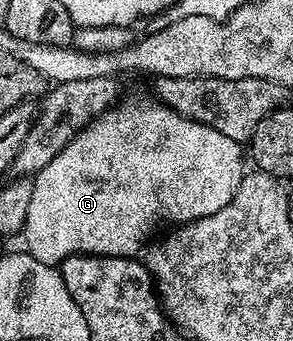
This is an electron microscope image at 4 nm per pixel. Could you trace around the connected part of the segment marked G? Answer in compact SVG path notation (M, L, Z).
M157 98L151 100L130 100L127 104L120 105L119 103L117 106L107 108L102 115L94 117L69 144L62 147L62 152L56 154L52 162L48 162L38 172L33 173L32 198L28 198L28 218L24 229L24 237L26 236L24 248L31 256L35 256L40 262L55 266L61 265L62 261L69 256L129 256L134 258L143 251L147 241L155 235L153 234L154 228L166 223L170 223L170 226L191 224L193 220L214 214L216 210L220 210L232 200L232 194L236 194L244 175L243 145L239 141L228 138L212 126L189 120L187 116L181 116L179 112L172 110Z

